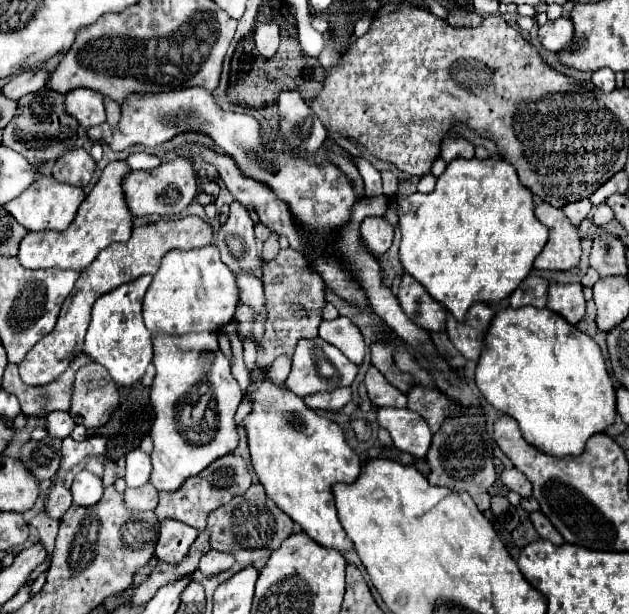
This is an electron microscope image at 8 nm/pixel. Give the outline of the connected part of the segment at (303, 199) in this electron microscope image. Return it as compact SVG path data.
M183 89L175 93L163 93L161 97L133 97L125 103L125 107L121 107L121 121L115 129L103 123L91 127L87 135L93 141L105 141L115 151L123 151L137 143L143 147L157 147L183 131L201 131L211 135L223 153L229 153L235 159L245 175L267 183L277 193L277 197L289 205L293 217L305 225L315 239L327 241L327 237L331 237L341 227L341 223L347 221L351 207L357 201L347 177L335 165L321 165L305 157L293 157L289 153L265 153L259 139L259 123L249 115L221 111L213 95L205 89Z

